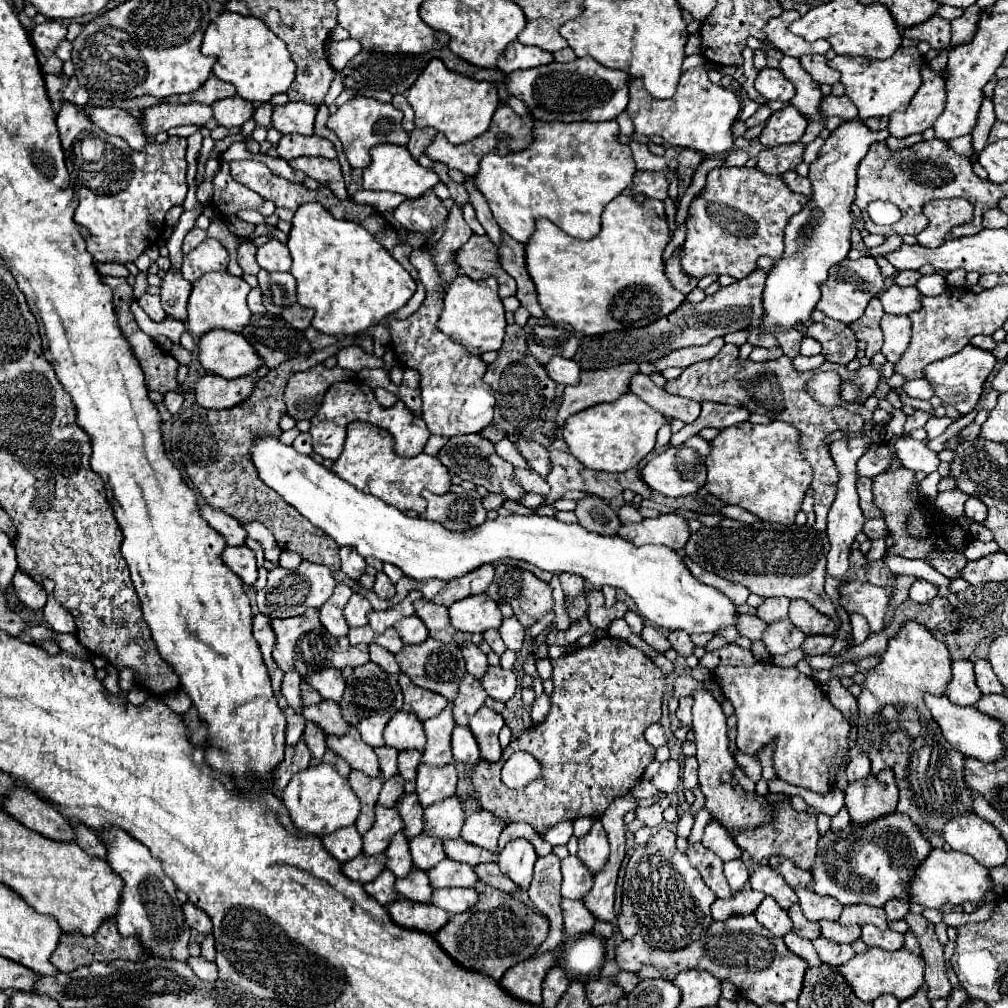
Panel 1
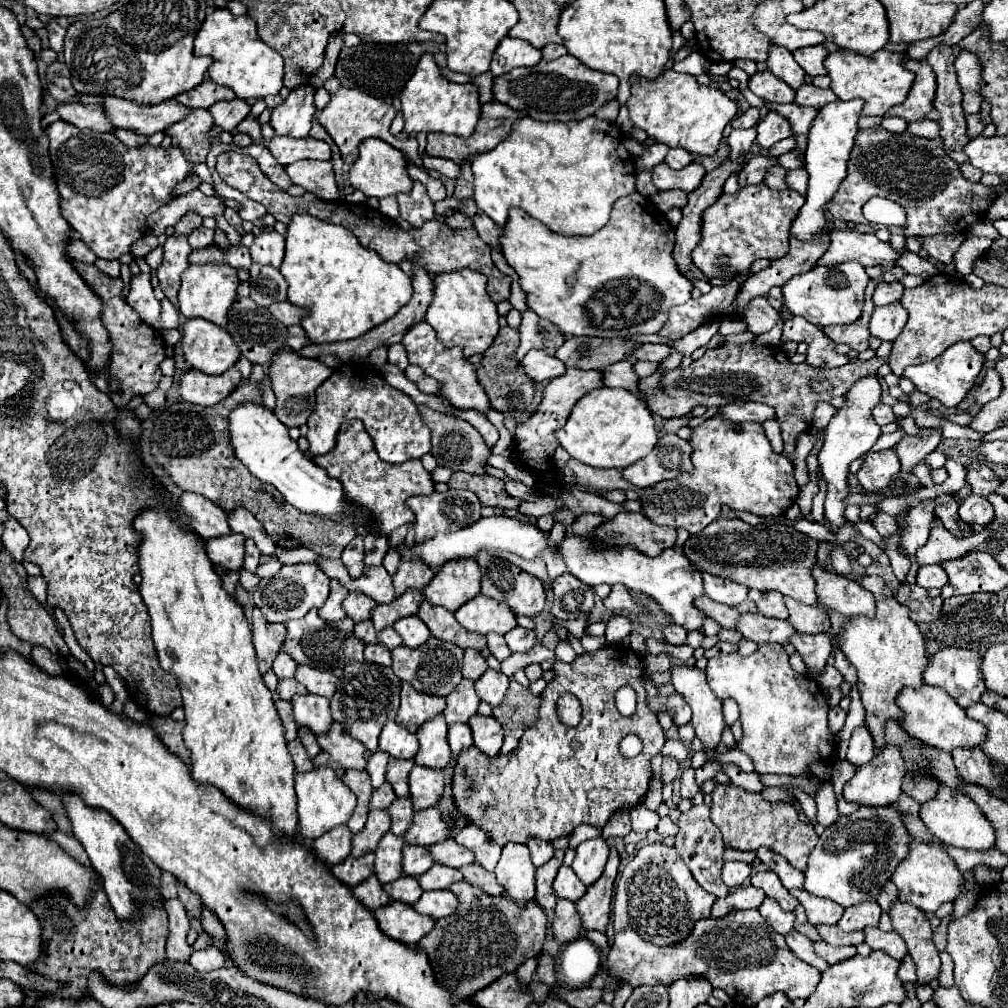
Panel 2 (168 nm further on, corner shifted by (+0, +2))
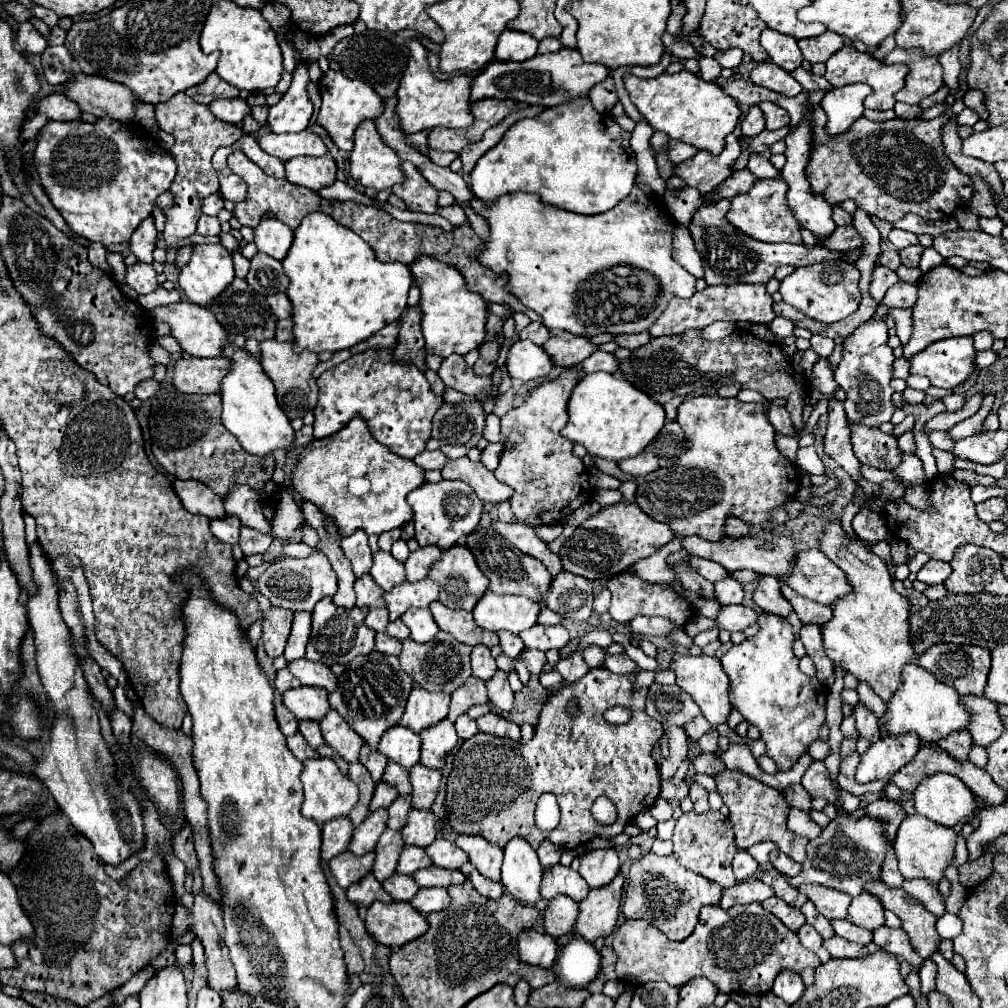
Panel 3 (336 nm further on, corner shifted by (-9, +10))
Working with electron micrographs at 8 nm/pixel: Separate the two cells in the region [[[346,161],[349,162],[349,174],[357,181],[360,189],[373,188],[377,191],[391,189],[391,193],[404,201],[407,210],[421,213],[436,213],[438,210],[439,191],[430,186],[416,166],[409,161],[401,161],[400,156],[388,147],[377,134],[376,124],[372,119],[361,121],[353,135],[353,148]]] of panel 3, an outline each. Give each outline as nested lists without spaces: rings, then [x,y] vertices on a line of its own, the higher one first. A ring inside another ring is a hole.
[[[372,119],[361,121],[356,127],[353,135],[353,148],[352,151],[349,151],[346,161],[349,162],[349,174],[354,181],[358,182],[360,189],[374,187],[377,191],[382,191],[391,189],[392,186],[404,181],[400,156],[396,155],[393,149],[380,138],[380,135],[377,134],[376,124]]]
[[[401,161],[400,167],[404,181],[392,186],[391,193],[402,199],[409,211],[436,213],[439,191],[430,186],[411,162]]]

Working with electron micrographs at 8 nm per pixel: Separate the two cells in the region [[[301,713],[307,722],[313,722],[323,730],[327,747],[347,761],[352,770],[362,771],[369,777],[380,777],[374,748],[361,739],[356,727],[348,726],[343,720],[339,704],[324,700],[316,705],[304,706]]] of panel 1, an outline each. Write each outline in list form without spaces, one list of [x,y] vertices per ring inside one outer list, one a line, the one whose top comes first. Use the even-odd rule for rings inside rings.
[[[331,700],[304,706],[301,713],[307,722],[313,722],[316,726],[319,726],[325,736],[342,736],[347,734],[349,729],[348,723],[343,720],[341,707]]]
[[[349,726],[347,734],[329,735],[325,738],[327,747],[347,761],[352,770],[362,771],[369,777],[380,777],[378,757],[367,743],[361,739],[356,727]]]

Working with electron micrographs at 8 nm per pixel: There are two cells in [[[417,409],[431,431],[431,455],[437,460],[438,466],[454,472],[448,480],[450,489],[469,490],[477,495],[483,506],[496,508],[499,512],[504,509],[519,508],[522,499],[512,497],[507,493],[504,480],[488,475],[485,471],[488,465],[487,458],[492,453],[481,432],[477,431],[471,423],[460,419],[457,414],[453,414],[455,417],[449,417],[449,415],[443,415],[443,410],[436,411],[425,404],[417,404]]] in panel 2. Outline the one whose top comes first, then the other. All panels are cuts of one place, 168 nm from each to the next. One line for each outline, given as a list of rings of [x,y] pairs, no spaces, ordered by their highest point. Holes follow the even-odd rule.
[[[417,404],[417,409],[424,423],[429,427],[432,435],[431,455],[437,460],[440,467],[450,469],[453,472],[465,472],[471,475],[487,475],[487,458],[491,455],[491,448],[488,447],[481,432],[477,431],[471,423],[455,417],[443,415],[444,411],[436,411],[425,404]]]
[[[454,472],[448,480],[450,489],[469,490],[479,498],[483,506],[496,508],[497,511],[519,508],[522,499],[512,497],[505,488],[505,482],[493,475],[471,475]]]

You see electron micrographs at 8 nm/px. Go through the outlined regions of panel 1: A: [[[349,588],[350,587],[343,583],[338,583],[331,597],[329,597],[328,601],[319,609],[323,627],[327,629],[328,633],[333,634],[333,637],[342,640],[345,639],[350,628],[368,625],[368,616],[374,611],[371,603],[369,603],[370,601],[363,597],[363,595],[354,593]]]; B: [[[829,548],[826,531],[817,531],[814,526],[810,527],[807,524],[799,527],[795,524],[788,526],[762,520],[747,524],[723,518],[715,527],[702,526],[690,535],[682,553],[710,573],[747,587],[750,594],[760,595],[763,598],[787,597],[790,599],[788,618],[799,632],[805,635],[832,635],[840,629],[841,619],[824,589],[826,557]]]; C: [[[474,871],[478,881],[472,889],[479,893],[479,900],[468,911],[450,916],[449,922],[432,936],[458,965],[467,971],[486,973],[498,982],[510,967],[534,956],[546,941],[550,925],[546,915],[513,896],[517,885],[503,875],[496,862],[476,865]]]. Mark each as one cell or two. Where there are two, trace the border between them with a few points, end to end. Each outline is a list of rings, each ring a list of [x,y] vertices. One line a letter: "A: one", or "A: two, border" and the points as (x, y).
A: two, border (353, 592), (342, 609), (344, 618), (350, 627)
B: two, border (790, 600), (795, 598), (806, 600), (816, 610), (831, 620), (837, 630)
C: two, border (478, 881), (481, 880), (494, 888), (512, 894)

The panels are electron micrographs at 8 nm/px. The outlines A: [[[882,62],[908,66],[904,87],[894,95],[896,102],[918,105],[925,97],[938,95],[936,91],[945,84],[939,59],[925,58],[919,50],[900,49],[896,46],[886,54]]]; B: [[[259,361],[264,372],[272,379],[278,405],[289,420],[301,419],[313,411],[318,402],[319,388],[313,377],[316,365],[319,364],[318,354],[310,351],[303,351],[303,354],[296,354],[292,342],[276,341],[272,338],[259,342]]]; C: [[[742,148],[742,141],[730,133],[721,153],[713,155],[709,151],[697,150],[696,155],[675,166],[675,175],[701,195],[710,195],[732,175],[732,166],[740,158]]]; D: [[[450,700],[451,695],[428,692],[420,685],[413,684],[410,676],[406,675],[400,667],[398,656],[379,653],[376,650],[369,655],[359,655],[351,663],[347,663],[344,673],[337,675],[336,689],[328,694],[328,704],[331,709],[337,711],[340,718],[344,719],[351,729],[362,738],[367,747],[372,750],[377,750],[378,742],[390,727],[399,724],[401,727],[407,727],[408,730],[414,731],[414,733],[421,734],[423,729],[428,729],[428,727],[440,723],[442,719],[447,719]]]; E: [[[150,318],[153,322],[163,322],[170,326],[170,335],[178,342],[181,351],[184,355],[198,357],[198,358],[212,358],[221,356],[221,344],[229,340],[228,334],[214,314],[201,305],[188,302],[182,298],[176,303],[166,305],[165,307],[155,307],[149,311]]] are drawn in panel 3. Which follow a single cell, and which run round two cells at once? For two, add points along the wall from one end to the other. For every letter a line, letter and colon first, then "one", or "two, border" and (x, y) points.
A: one
B: one
C: one
D: two, border (413, 684), (407, 696), (404, 710), (399, 718), (399, 723)
E: one

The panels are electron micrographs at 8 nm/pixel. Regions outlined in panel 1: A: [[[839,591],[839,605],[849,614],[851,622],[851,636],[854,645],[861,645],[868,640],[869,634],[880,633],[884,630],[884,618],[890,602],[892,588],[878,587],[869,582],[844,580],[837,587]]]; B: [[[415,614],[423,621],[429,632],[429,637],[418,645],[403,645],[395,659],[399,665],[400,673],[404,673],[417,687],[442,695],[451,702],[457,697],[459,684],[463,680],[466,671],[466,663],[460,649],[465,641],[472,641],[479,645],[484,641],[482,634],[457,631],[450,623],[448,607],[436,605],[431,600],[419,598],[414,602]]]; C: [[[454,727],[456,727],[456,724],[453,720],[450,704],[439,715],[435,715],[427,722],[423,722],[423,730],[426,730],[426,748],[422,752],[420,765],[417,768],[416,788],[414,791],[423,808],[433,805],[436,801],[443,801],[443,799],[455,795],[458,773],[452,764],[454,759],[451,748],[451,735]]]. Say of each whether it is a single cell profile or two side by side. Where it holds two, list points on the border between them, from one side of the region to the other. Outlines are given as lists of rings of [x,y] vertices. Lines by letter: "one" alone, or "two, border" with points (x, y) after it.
A: two, border (849, 615), (854, 612), (860, 614), (872, 631)
B: two, border (429, 636), (443, 642), (460, 645)
C: two, border (420, 764), (424, 763), (435, 766), (451, 764)

